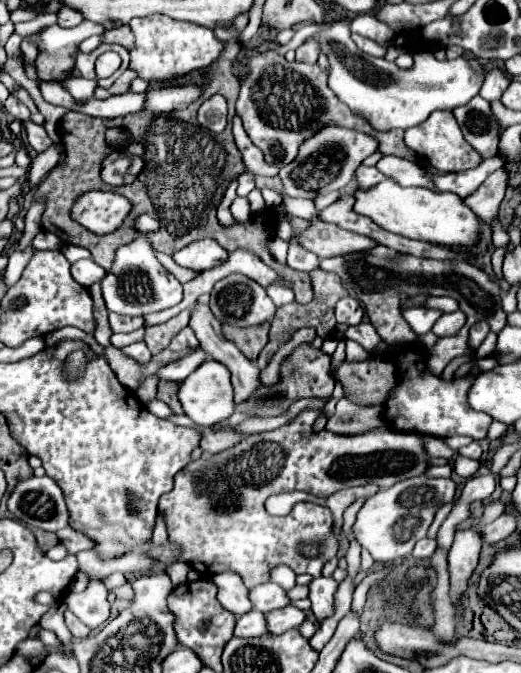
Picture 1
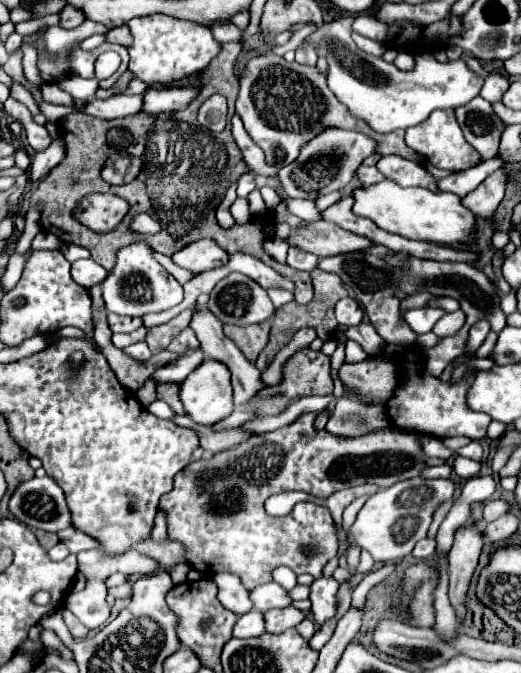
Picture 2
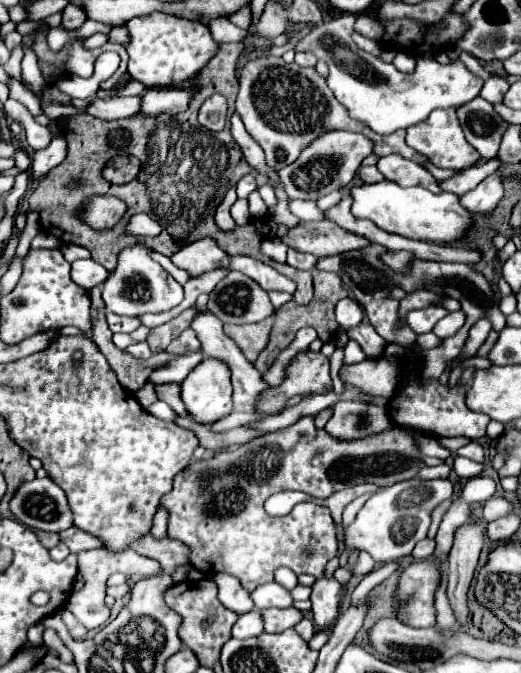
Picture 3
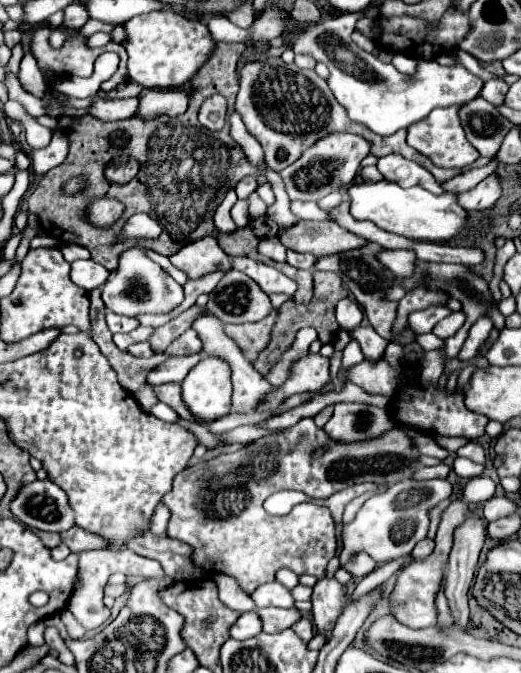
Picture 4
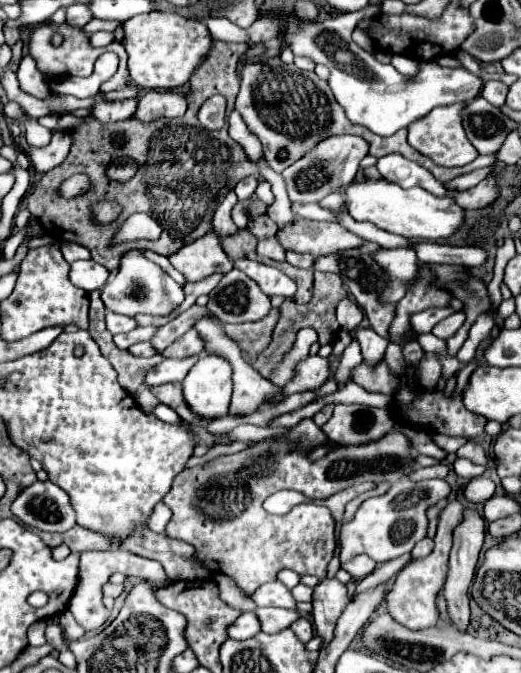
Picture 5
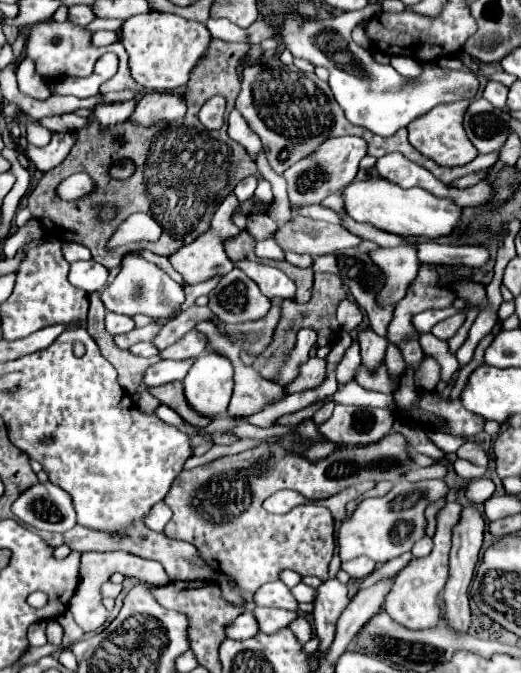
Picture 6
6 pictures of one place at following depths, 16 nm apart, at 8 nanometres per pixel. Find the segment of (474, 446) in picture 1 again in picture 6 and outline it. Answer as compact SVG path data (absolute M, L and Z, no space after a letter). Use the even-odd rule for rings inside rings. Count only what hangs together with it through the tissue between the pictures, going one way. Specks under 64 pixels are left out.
M476 442L462 444L456 454L458 454L458 458L464 458L464 460L476 464L476 466L484 466L484 468L488 466L488 456L486 456L486 452Z

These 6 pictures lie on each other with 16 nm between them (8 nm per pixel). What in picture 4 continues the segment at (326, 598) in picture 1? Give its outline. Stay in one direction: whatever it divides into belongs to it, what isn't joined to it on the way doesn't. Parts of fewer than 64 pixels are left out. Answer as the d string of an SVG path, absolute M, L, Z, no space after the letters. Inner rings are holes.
M322 578L314 586L312 594L312 616L316 632L326 636L330 640L332 628L336 626L336 620L346 606L346 586L340 584L336 578Z

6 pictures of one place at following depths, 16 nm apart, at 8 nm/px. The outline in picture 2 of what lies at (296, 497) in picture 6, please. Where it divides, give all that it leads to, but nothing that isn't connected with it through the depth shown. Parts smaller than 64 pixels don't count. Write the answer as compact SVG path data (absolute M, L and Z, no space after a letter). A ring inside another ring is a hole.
M280 492L266 500L268 514L288 514L298 502L308 502L310 494L306 492Z

